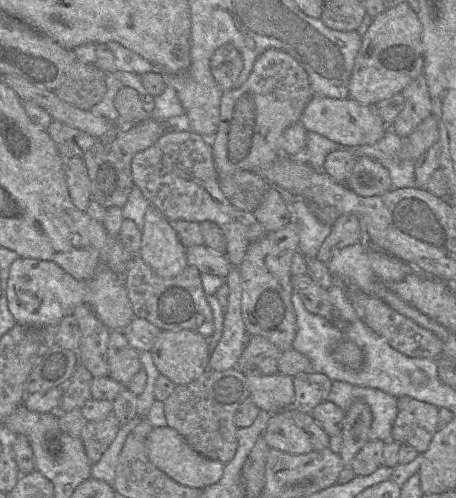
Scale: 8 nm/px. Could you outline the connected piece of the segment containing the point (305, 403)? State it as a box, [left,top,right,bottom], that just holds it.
[292,373,332,413]

